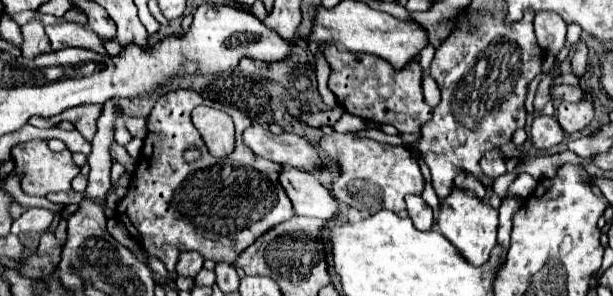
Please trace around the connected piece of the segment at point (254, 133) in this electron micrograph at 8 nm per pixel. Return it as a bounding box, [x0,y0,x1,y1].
[243,125,319,171]

